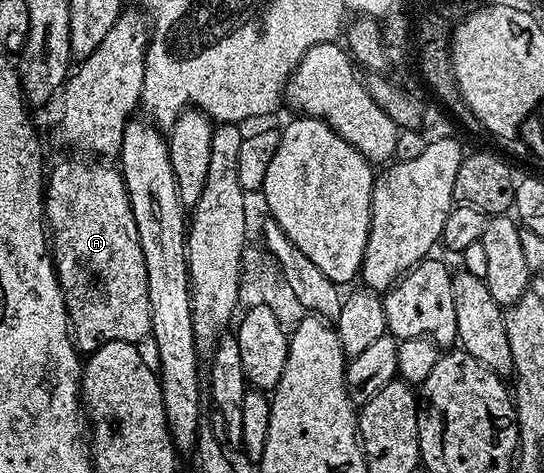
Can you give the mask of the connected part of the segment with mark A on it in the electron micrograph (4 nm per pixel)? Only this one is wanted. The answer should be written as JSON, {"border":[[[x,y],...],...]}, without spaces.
{"border":[[[72,156],[76,158],[64,158],[56,167],[51,167],[46,178],[46,189],[44,191],[44,221],[50,231],[50,253],[56,268],[56,277],[60,279],[60,289],[64,292],[64,302],[68,306],[68,324],[70,337],[80,352],[91,352],[97,350],[107,342],[130,342],[137,343],[143,338],[149,337],[152,332],[150,324],[150,292],[146,292],[146,260],[142,256],[142,244],[138,240],[138,228],[134,224],[134,212],[130,206],[124,177],[115,165],[107,166],[104,160],[89,160],[84,156]]]}

